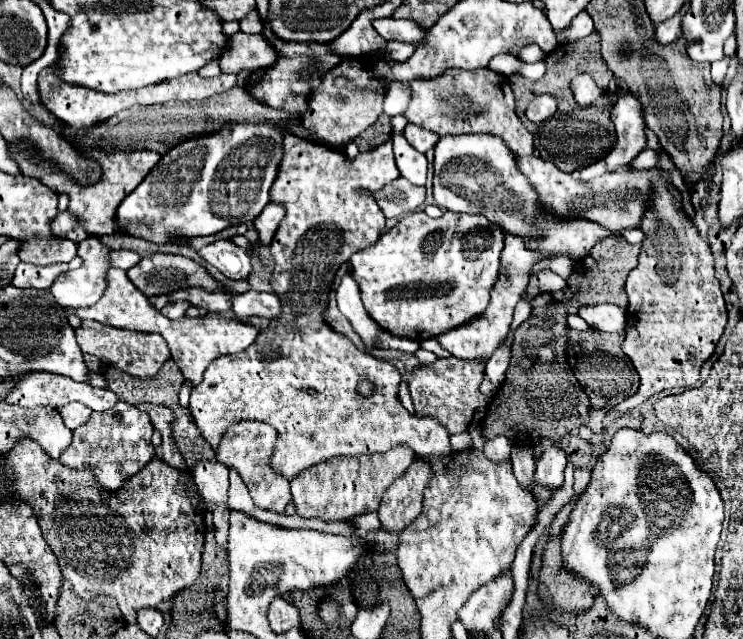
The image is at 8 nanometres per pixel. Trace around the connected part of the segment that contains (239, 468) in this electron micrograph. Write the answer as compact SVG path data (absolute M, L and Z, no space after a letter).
M246 420L238 426L234 424L234 428L226 430L226 436L222 438L222 444L216 450L216 460L228 468L234 468L240 474L242 482L248 486L248 492L258 508L270 510L270 512L284 512L288 502L292 500L290 482L284 476L274 474L274 470L270 468L270 460L268 460L270 454L274 452L276 436L278 434L274 432L274 428L262 422Z

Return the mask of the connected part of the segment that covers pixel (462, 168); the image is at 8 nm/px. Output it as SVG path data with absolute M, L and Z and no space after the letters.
M460 134L460 136L444 136L440 144L434 148L434 184L432 194L434 202L442 210L452 212L466 212L466 214L482 214L492 224L504 230L504 234L520 236L526 244L526 248L546 254L546 258L552 256L568 256L570 260L578 262L588 256L588 252L594 248L596 242L610 236L610 230L586 220L586 218L556 218L550 214L544 214L544 208L538 204L538 192L526 180L526 176L518 170L514 152L494 134Z

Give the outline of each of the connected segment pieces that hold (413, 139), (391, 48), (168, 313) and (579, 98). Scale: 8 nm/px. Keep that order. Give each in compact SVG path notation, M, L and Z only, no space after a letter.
M408 124L406 130L404 130L404 136L406 140L418 150L418 152L428 152L430 148L434 148L440 140L440 136L432 130L426 130L426 128L420 128L420 126L414 126L414 124Z
M388 42L386 54L388 54L392 60L396 60L396 62L404 62L404 60L408 60L414 52L412 52L410 46L404 46L404 44L400 44L400 42Z
M176 300L176 302L166 304L160 312L162 312L166 318L174 318L174 320L176 320L176 318L184 316L188 308L190 308L190 304L186 304L186 300Z
M580 74L570 82L570 88L574 92L574 100L578 106L586 108L598 102L598 98L602 96L602 88L594 82L594 78L590 74Z

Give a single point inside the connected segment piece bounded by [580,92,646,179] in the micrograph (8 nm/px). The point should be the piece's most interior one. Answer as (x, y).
(626, 115)

